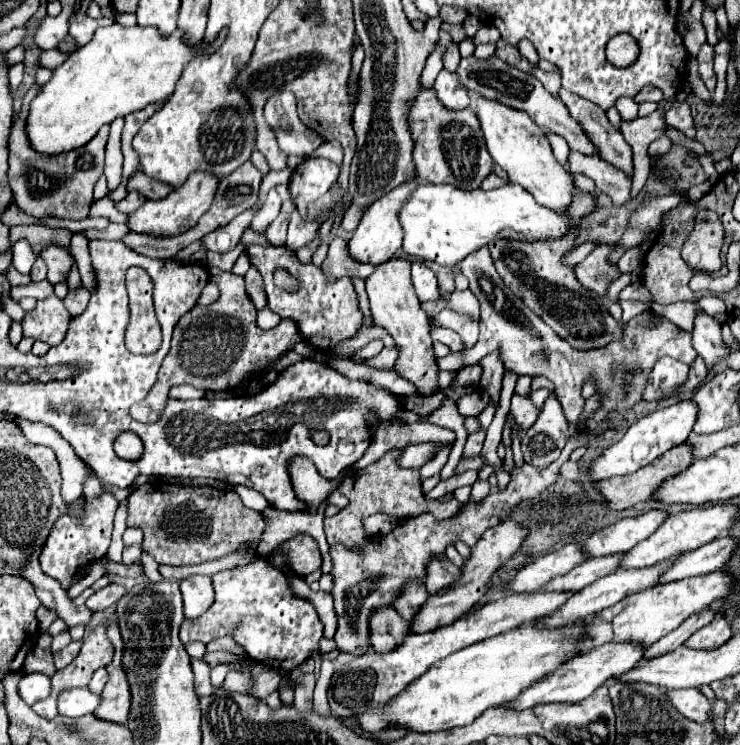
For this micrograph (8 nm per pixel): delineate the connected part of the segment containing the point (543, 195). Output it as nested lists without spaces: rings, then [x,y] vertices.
[[[477,96],[473,108],[479,118],[487,150],[493,162],[509,174],[509,180],[531,190],[535,200],[551,210],[561,212],[561,208],[567,208],[565,204],[571,202],[571,192],[575,188],[569,170],[555,160],[549,140],[545,138],[545,132],[527,116],[527,112],[509,108],[485,96]]]

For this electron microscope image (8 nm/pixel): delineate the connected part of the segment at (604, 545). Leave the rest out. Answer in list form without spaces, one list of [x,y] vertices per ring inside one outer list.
[[[649,510],[635,518],[623,518],[617,524],[597,530],[589,540],[583,542],[583,546],[591,558],[631,550],[635,544],[651,536],[667,520],[667,516],[669,514],[665,510]]]

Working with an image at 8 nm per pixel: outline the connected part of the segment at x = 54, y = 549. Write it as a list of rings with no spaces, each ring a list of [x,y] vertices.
[[[103,490],[101,498],[95,498],[91,502],[87,500],[87,512],[81,522],[77,522],[69,516],[61,516],[59,520],[61,520],[63,528],[57,528],[57,522],[55,522],[55,526],[51,528],[51,534],[41,550],[41,556],[39,556],[43,572],[49,574],[51,578],[57,578],[63,584],[63,588],[67,590],[71,586],[71,576],[77,570],[81,570],[81,566],[87,566],[93,560],[107,554],[107,548],[111,544],[111,532],[113,532],[113,516],[115,516],[118,503],[114,496],[111,496],[107,490]]]

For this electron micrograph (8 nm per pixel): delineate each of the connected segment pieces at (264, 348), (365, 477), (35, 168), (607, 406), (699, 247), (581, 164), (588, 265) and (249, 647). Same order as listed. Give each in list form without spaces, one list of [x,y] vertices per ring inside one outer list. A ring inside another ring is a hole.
[[[209,268],[209,276],[219,284],[221,296],[209,306],[195,306],[193,310],[189,310],[189,314],[183,316],[181,322],[177,322],[171,338],[171,348],[153,386],[155,396],[131,406],[131,416],[139,422],[157,420],[171,386],[189,384],[205,392],[233,390],[245,374],[257,376],[259,370],[263,372],[271,360],[279,358],[281,354],[291,350],[295,342],[301,340],[299,328],[293,320],[285,320],[271,330],[261,330],[257,326],[257,310],[245,290],[245,276],[223,272],[219,268]]]
[[[387,452],[381,460],[367,466],[365,470],[357,470],[357,474],[351,476],[349,480],[343,480],[337,490],[343,496],[347,496],[349,504],[333,518],[325,518],[325,534],[327,534],[329,546],[341,544],[341,546],[351,548],[351,550],[357,550],[367,542],[363,520],[371,514],[383,512],[389,516],[419,516],[421,512],[429,512],[434,515],[437,521],[442,521],[455,518],[463,510],[463,504],[455,498],[449,502],[443,502],[443,504],[439,500],[433,500],[433,502],[425,500],[425,496],[421,492],[421,482],[419,482],[419,470],[399,468],[395,464],[393,452]]]
[[[33,84],[23,98],[21,112],[13,122],[9,136],[9,186],[13,190],[15,202],[29,216],[57,216],[83,220],[89,212],[89,202],[93,200],[93,186],[103,174],[103,154],[109,140],[109,124],[105,124],[83,148],[73,148],[61,154],[41,154],[27,138],[27,114],[31,100],[39,94],[39,86]]]
[[[481,248],[479,252],[467,256],[467,260],[461,260],[459,268],[469,280],[469,290],[481,302],[481,334],[477,346],[459,353],[459,357],[454,357],[454,353],[451,352],[445,357],[436,358],[439,370],[458,372],[465,366],[477,364],[483,356],[497,350],[505,368],[517,374],[545,376],[553,382],[555,386],[553,394],[563,406],[563,414],[569,426],[573,428],[581,424],[581,414],[587,402],[581,394],[581,388],[587,380],[591,380],[595,384],[595,394],[601,396],[601,400],[599,400],[599,408],[585,420],[583,432],[589,438],[597,438],[607,430],[619,430],[625,424],[627,420],[625,412],[629,412],[643,398],[649,372],[653,370],[659,358],[663,356],[689,358],[689,362],[693,362],[697,356],[695,348],[691,348],[691,334],[677,328],[667,318],[659,320],[659,316],[653,310],[641,312],[639,316],[629,320],[621,340],[611,342],[605,348],[597,348],[597,350],[585,350],[585,352],[575,350],[565,340],[561,340],[555,332],[551,332],[551,328],[547,328],[547,324],[543,324],[539,316],[535,316],[503,284],[503,280],[499,280],[499,274],[493,266],[487,248]],[[651,322],[655,322],[655,326],[649,326]]]
[[[701,210],[695,228],[681,250],[681,256],[695,270],[715,272],[723,266],[719,258],[721,244],[723,244],[723,226],[719,224],[719,218],[715,216],[715,212]]]
[[[571,152],[569,168],[571,172],[581,172],[589,176],[595,182],[597,190],[607,194],[615,206],[625,206],[631,200],[629,192],[633,186],[633,178],[627,172],[619,170],[617,166],[601,160],[599,156],[585,156]]]
[[[601,244],[575,268],[577,280],[585,288],[597,292],[599,296],[605,296],[609,290],[609,284],[621,276],[617,264],[609,262],[611,252],[615,250],[617,250],[617,244]]]
[[[255,558],[249,566],[217,572],[213,576],[213,588],[215,588],[217,596],[215,596],[211,610],[207,610],[199,618],[183,620],[181,632],[179,632],[183,644],[187,644],[191,640],[201,640],[207,644],[221,636],[233,636],[235,642],[247,652],[249,658],[253,658],[265,666],[285,668],[285,672],[291,672],[293,668],[303,664],[311,656],[313,650],[319,650],[319,640],[323,636],[323,624],[321,624],[315,608],[307,600],[293,596],[293,592],[287,588],[285,574],[279,568],[265,562],[263,558]]]

